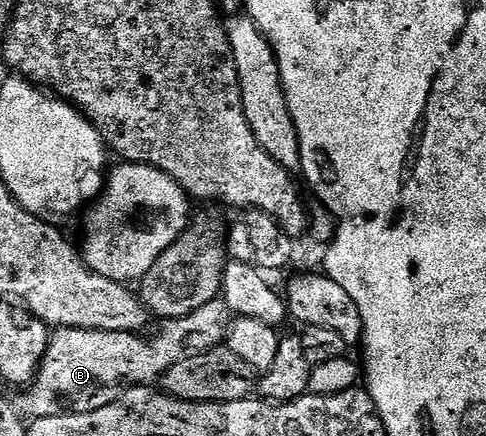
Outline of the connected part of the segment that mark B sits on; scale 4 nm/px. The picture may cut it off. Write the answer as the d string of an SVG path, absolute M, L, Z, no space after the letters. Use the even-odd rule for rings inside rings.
M217 299L185 317L165 320L160 326L160 333L153 337L89 329L55 330L35 381L21 392L24 394L20 405L18 401L19 412L35 419L98 411L98 407L114 403L126 390L155 382L176 363L219 346L230 328L230 312L224 300Z

